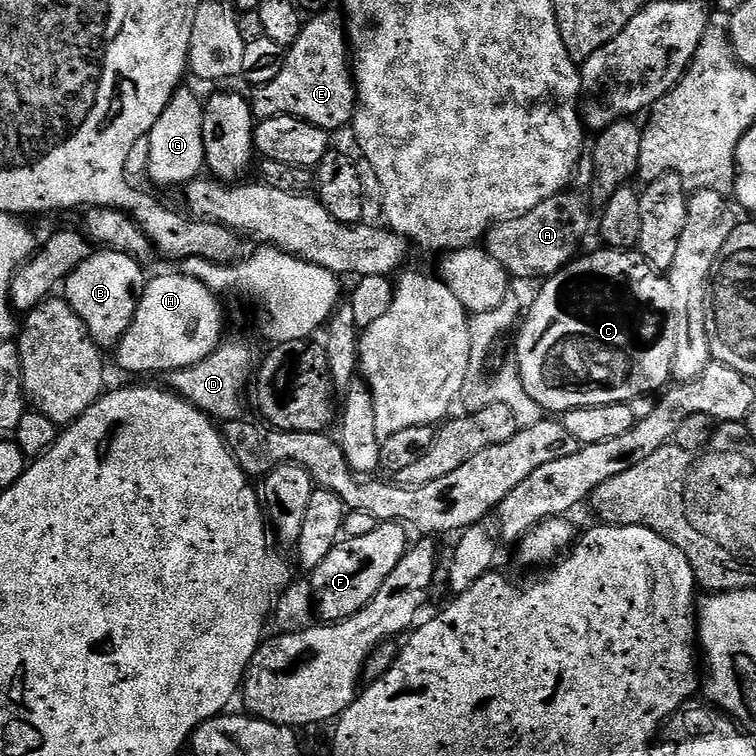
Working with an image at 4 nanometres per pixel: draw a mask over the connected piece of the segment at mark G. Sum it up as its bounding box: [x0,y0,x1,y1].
[146,86,205,186]

